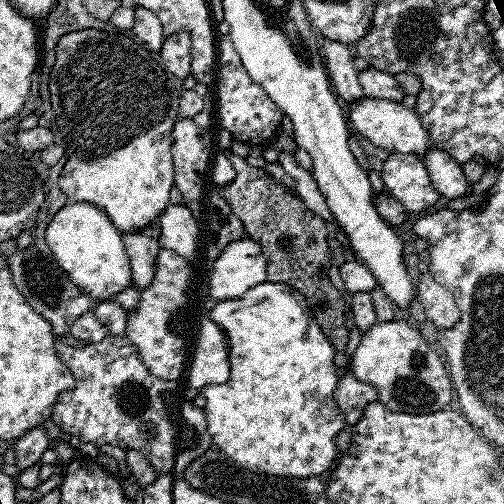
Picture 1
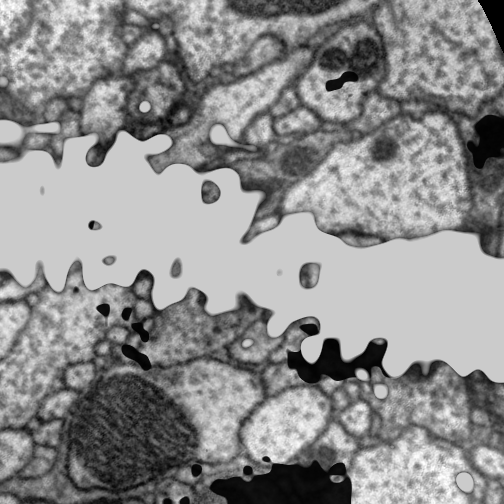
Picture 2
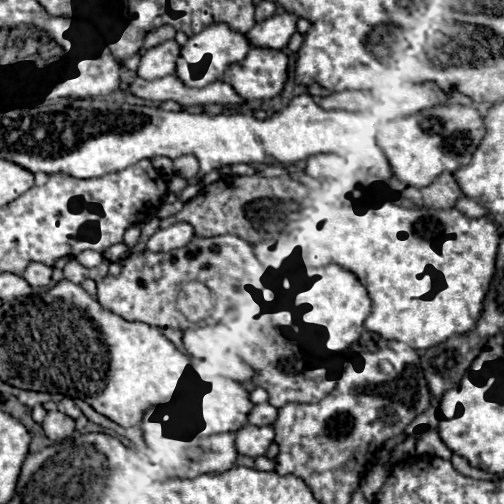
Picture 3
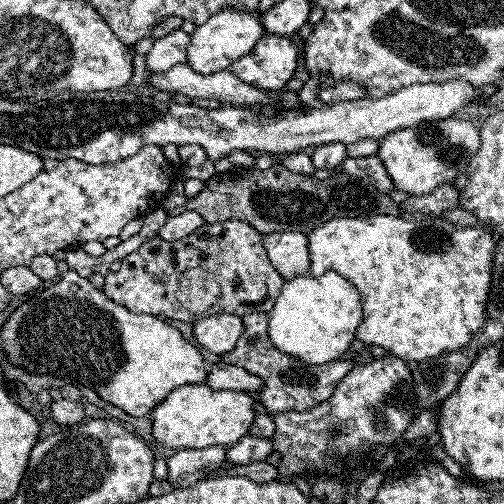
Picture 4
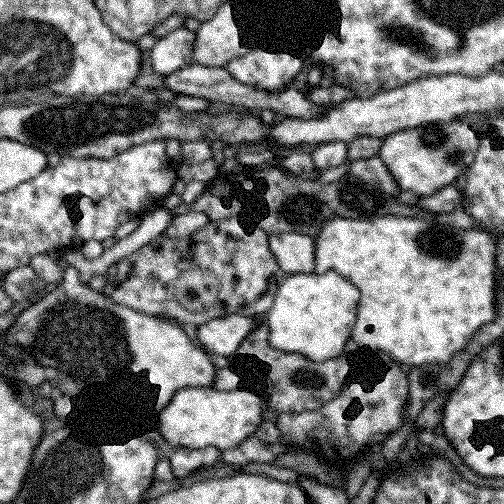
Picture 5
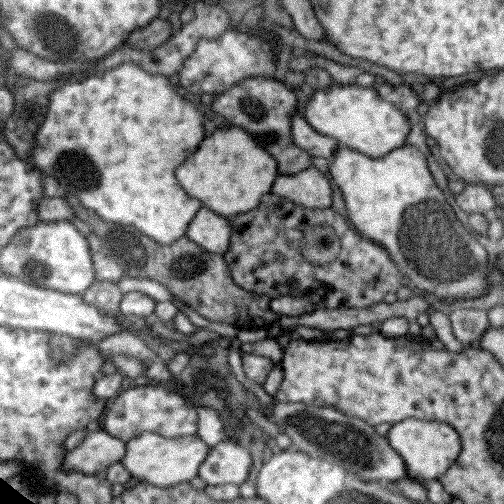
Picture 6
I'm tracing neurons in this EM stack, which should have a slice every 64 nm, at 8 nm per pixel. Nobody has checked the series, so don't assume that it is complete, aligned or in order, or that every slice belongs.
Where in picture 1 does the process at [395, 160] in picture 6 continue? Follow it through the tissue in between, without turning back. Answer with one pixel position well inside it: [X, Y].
[114, 105]

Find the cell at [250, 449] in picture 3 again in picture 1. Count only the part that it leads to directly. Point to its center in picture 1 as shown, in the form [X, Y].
[86, 328]

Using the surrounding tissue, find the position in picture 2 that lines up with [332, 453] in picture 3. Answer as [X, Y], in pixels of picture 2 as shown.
[429, 388]

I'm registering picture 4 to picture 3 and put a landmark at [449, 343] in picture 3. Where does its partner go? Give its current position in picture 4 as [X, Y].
[444, 352]

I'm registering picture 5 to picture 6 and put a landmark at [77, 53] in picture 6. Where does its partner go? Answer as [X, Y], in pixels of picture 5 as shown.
[498, 350]

